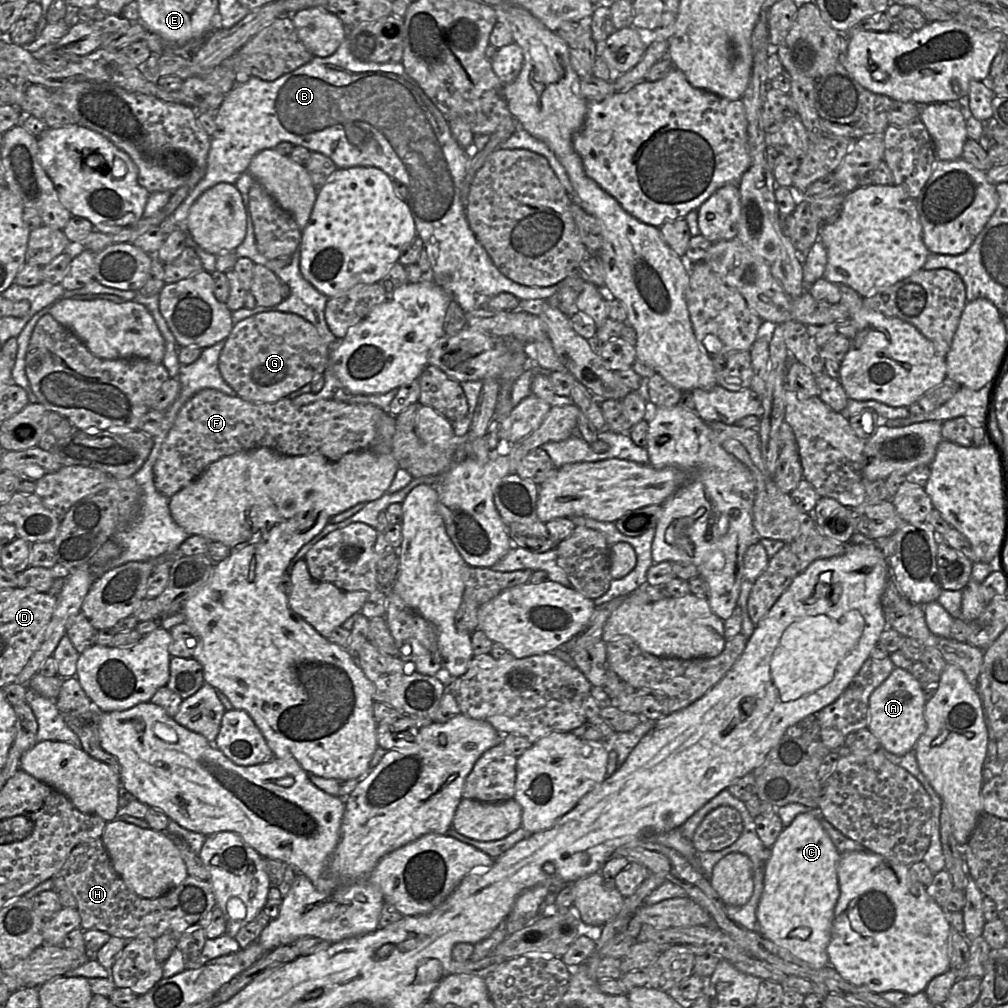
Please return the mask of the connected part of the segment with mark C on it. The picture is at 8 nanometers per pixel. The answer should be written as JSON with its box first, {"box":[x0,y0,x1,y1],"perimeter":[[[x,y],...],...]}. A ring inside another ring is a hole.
{"box":[756,811,841,969],"perimeter":[[[813,811],[797,815],[792,823],[783,829],[774,845],[769,850],[769,858],[764,868],[764,888],[756,910],[756,917],[759,924],[759,933],[761,933],[763,937],[771,940],[777,946],[789,951],[794,957],[806,962],[810,967],[815,969],[823,968],[829,965],[827,946],[831,938],[834,909],[840,894],[837,874],[840,857],[841,854],[834,846],[827,832],[823,829],[818,813]]]}

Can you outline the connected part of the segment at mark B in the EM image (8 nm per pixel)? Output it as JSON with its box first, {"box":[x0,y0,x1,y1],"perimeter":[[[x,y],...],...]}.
{"box":[171,38,558,315],"perimeter":[[[345,38],[332,55],[314,56],[308,63],[274,81],[264,81],[250,76],[247,82],[236,84],[224,96],[213,116],[216,128],[211,136],[205,175],[171,215],[177,228],[184,233],[189,231],[189,210],[202,193],[221,182],[235,184],[238,178],[248,171],[249,164],[257,153],[275,148],[280,142],[290,142],[328,156],[337,168],[377,167],[392,180],[405,184],[408,189],[406,202],[431,262],[430,271],[425,272],[421,280],[432,280],[442,286],[451,299],[460,305],[465,315],[482,308],[490,298],[502,292],[510,293],[519,300],[555,299],[558,285],[530,287],[512,281],[498,270],[476,238],[469,226],[466,208],[461,199],[462,184],[472,150],[464,149],[457,143],[452,136],[448,120],[422,88],[409,77],[401,62],[361,61],[351,53],[348,40]]]}

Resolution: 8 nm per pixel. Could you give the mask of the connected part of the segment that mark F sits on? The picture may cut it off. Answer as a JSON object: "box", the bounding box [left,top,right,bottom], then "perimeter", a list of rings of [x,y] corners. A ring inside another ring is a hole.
{"box":[153,389,384,498],"perimeter":[[[202,389],[177,414],[153,468],[154,484],[158,492],[171,498],[211,463],[260,447],[288,456],[319,453],[335,462],[349,452],[373,448],[384,412],[372,404],[337,400],[318,400],[304,406],[294,405],[289,397],[276,402],[250,402],[217,389]]]}

